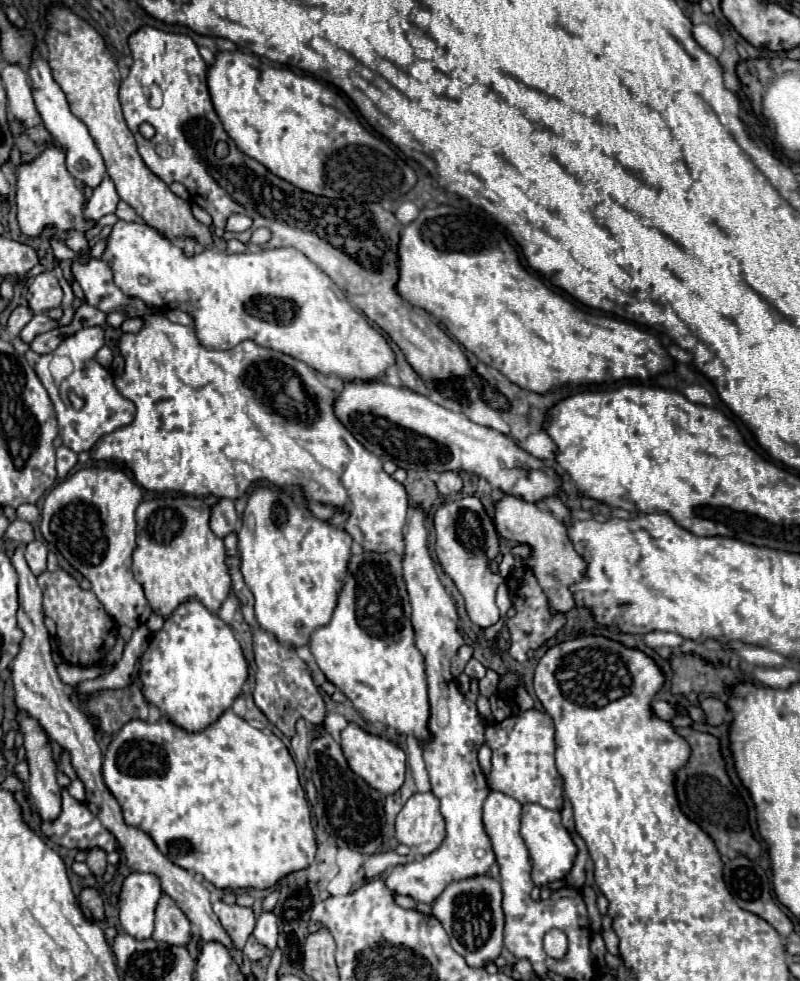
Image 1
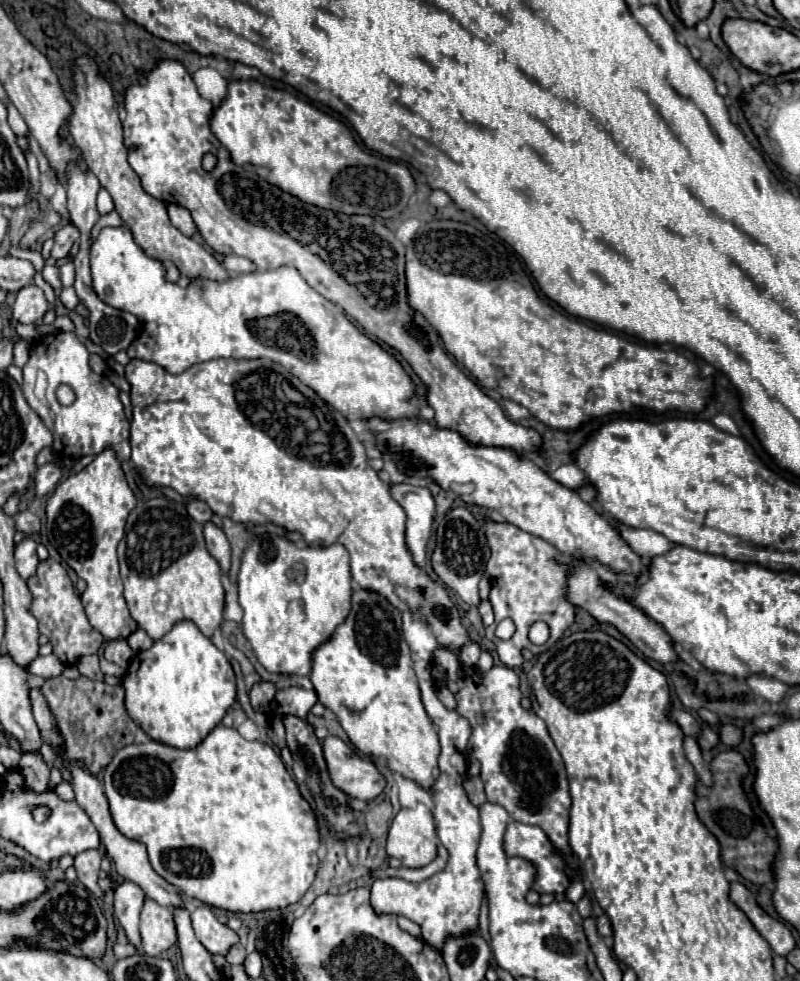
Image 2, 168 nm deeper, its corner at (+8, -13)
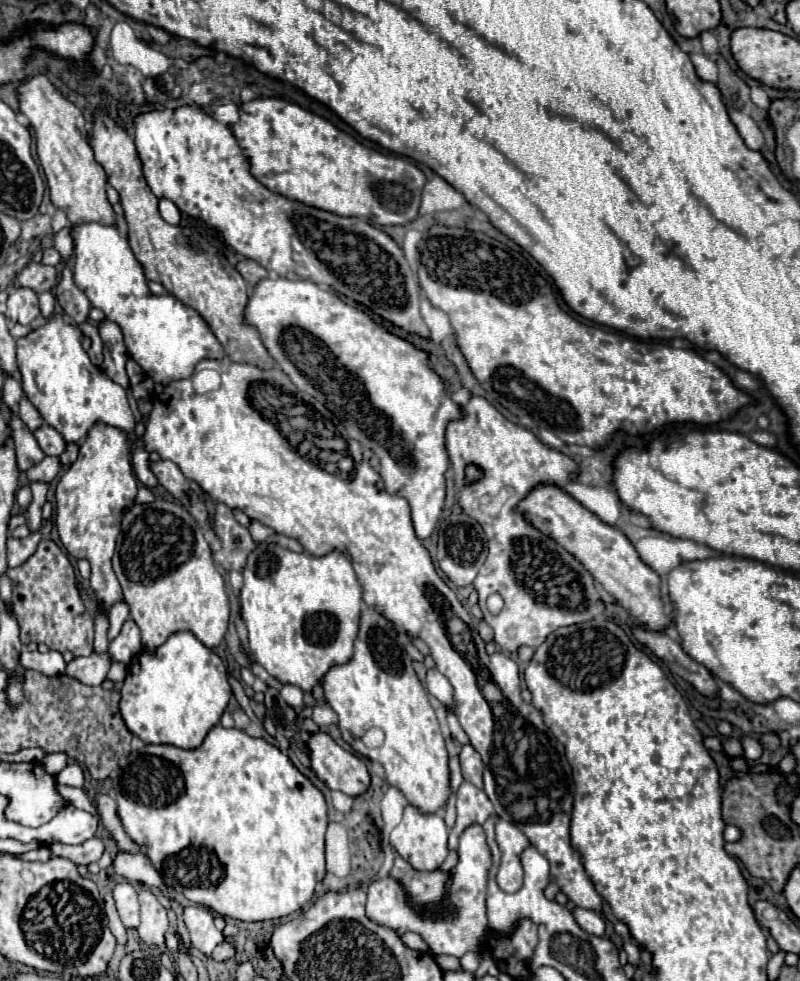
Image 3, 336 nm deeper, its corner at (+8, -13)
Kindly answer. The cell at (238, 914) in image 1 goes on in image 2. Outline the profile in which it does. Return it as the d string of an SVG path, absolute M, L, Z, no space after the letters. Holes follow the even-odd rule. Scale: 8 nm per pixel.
M203 905L203 907L197 907L193 913L191 913L191 921L193 921L193 929L195 929L195 935L197 939L211 951L211 953L219 953L219 955L227 955L229 949L239 943L239 935L229 929L227 925L219 923L213 915L213 911Z

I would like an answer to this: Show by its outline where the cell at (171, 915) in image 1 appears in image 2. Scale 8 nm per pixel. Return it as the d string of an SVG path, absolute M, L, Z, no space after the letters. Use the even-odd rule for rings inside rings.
M145 899L141 911L141 939L147 955L161 955L177 943L173 911Z

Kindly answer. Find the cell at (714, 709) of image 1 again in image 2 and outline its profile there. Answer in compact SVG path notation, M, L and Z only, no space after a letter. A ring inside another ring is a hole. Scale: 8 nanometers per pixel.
M719 725L719 739L723 745L727 747L735 747L741 741L741 729L737 729L735 725Z

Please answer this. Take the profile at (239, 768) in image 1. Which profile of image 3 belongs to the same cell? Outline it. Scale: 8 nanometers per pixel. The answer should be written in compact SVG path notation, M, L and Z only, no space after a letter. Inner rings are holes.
M215 725L205 741L191 751L173 747L173 745L145 745L143 751L137 753L135 761L129 757L121 769L113 777L113 791L117 795L119 817L125 827L125 833L145 849L147 857L151 859L153 867L159 871L163 881L183 893L189 901L205 905L223 917L233 917L239 921L265 921L265 919L279 919L287 917L299 909L303 909L311 897L315 895L315 887L325 877L325 831L327 831L327 803L323 801L323 793L291 763L287 755L283 755L275 745L267 743L265 739L249 737L241 729L225 729Z

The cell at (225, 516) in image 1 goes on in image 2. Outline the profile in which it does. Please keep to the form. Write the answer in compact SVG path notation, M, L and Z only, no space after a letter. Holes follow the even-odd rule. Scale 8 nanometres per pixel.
M189 501L187 511L199 525L205 525L205 523L209 523L213 519L213 511L205 505L205 501Z

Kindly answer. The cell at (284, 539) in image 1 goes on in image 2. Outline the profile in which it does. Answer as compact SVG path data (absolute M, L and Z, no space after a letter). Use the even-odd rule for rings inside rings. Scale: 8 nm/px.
M263 537L261 541L251 541L251 545L243 551L237 583L239 583L239 603L243 607L241 627L259 663L271 673L309 675L311 651L325 639L329 639L335 627L341 625L349 613L351 571L349 571L347 549L341 543L335 543L335 547L299 549L285 537ZM295 565L301 565L305 573L293 573Z

